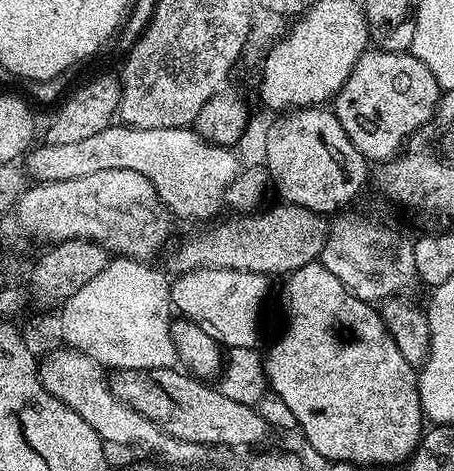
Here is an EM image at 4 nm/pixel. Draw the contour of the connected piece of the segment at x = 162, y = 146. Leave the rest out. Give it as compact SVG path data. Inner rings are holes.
M112 124L101 128L86 140L73 144L36 145L26 155L25 170L36 183L57 180L77 180L93 172L109 172L109 168L129 168L145 176L161 196L176 219L188 218L191 222L207 224L222 212L228 201L231 187L239 177L241 163L234 149L215 146L191 128L133 128Z

